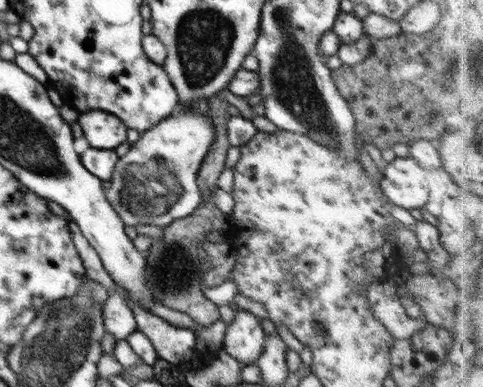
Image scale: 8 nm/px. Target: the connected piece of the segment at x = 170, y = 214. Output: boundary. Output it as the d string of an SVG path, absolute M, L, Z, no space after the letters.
M197 105L180 108L150 131L142 132L138 143L119 158L111 178L112 185L105 192L108 202L125 225L132 227L154 225L165 228L172 222L190 217L202 200L197 176L213 143L210 116L203 116Z

